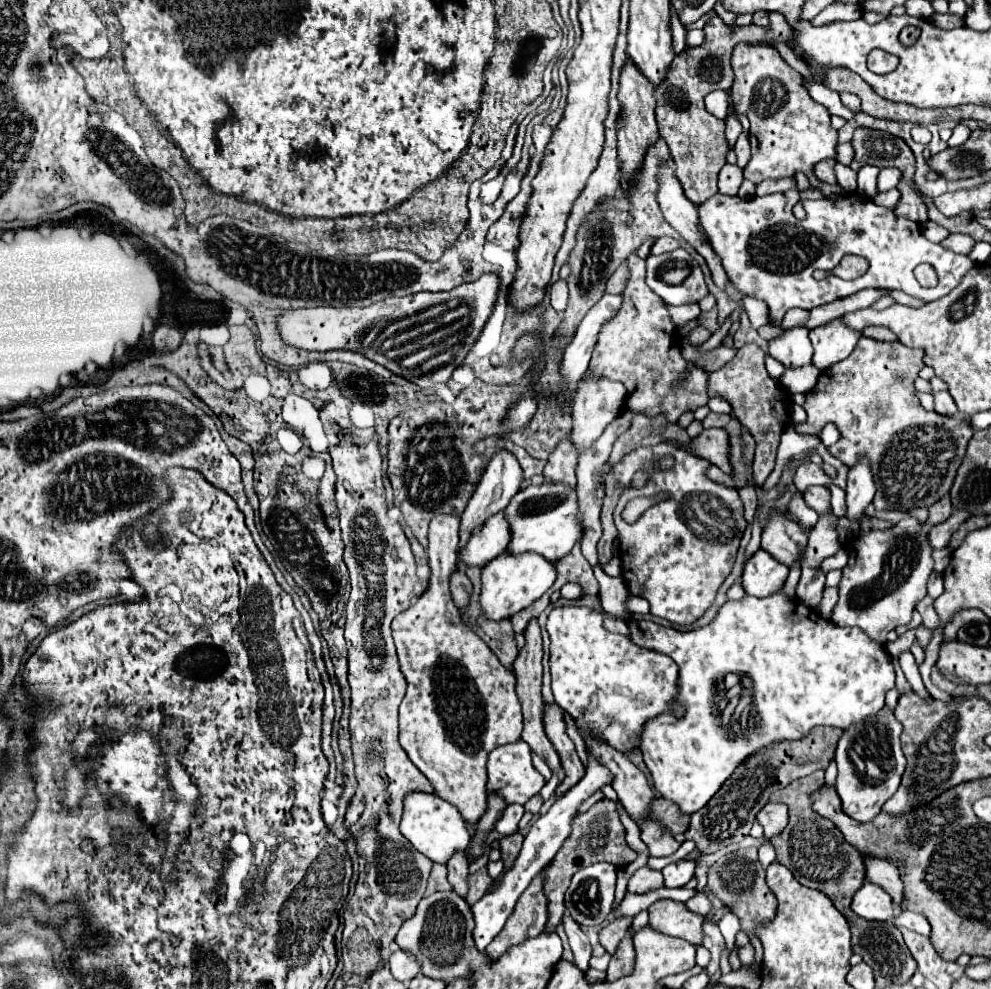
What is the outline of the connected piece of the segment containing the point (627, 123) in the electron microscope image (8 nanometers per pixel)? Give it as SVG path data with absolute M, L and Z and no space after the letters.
M628 62L622 68L618 100L622 104L622 118L618 122L620 178L622 178L622 182L630 182L630 178L634 178L634 174L638 174L638 166L642 166L642 154L646 154L646 150L652 144L656 144L656 140L660 138L658 124L656 124L656 118L654 118L654 108L656 108L654 86L650 82L646 82L644 74L632 62Z

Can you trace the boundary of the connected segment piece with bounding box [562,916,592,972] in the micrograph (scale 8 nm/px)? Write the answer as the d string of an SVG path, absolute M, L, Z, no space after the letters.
M564 916L564 930L566 930L566 936L568 936L568 942L572 946L572 952L574 952L574 964L586 972L588 970L588 960L592 956L592 946L586 938L586 934L580 930L580 926L570 918L570 916Z

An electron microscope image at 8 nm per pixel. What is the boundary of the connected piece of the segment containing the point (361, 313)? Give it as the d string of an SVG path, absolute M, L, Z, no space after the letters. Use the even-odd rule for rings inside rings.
M482 274L476 282L462 284L448 292L418 292L404 298L388 298L368 308L306 308L286 310L278 318L282 340L302 350L352 350L368 356L390 372L418 384L432 388L450 380L452 372L462 364L474 340L480 336L496 304L500 286L498 274ZM436 354L446 356L442 368L418 368Z

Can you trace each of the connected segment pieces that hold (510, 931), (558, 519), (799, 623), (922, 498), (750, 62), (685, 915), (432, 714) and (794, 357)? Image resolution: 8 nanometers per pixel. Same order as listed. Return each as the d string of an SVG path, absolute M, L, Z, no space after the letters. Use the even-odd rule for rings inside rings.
M538 874L532 884L522 892L518 904L508 918L502 932L486 948L490 960L498 960L510 946L522 944L526 938L536 938L548 920L546 898L542 894L542 874Z
M546 482L546 484L530 484L520 490L510 504L506 506L506 518L512 526L512 540L508 552L536 552L550 562L564 558L574 544L582 538L582 524L578 518L578 496L576 488L566 486L564 482Z
M780 592L768 598L744 596L742 600L728 600L716 620L704 628L692 632L678 632L674 628L660 626L650 620L632 620L630 640L638 646L662 652L670 656L680 668L680 696L684 704L684 718L656 716L646 722L640 752L646 766L652 772L656 790L680 806L682 812L694 814L722 788L722 782L730 778L732 770L738 768L754 750L762 746L772 746L782 740L798 740L806 736L814 726L836 726L844 728L842 722L860 722L868 716L876 716L884 706L884 694L894 686L894 664L888 650L866 636L860 628L840 628L830 620L820 618L812 608L804 604L794 604ZM728 672L744 674L754 684L754 730L742 730L742 734L726 732L720 726L718 708L714 704L716 684L724 680Z
M862 336L854 352L846 360L834 364L830 370L824 370L816 386L806 392L804 410L808 418L802 424L794 424L794 430L798 434L820 436L820 430L824 426L822 422L834 422L842 438L838 444L830 446L830 452L846 466L854 466L860 456L868 456L876 482L876 510L912 510L918 506L932 506L936 500L940 500L946 492L950 492L968 440L974 434L972 426L966 420L940 418L936 412L924 412L914 388L914 380L918 378L922 366L922 350L910 350L900 342L886 344Z
M738 42L734 46L732 70L736 74L732 86L734 108L750 120L750 136L758 140L750 142L752 158L744 170L744 178L760 184L768 178L786 178L796 172L804 172L812 186L822 188L826 198L842 196L840 186L824 184L812 172L818 160L836 160L838 132L830 126L828 110L814 102L802 86L802 76L790 68L772 46L746 42Z
M658 900L648 908L648 914L650 914L650 922L648 922L650 928L666 936L684 938L696 946L702 942L704 918L686 910L682 902Z
M440 514L430 522L430 584L426 592L408 610L392 620L392 634L400 658L402 672L408 680L408 692L400 704L400 746L406 750L414 766L430 780L436 794L454 804L464 822L478 824L486 814L486 760L488 754L504 744L512 744L522 734L522 712L516 698L514 686L516 676L506 670L496 654L474 634L464 622L458 606L450 596L450 576L456 570L456 546L458 546L458 526L460 518L454 514Z
M794 326L786 330L780 338L770 342L768 354L784 364L786 368L810 366L812 364L812 344L808 338L808 330L802 326Z

